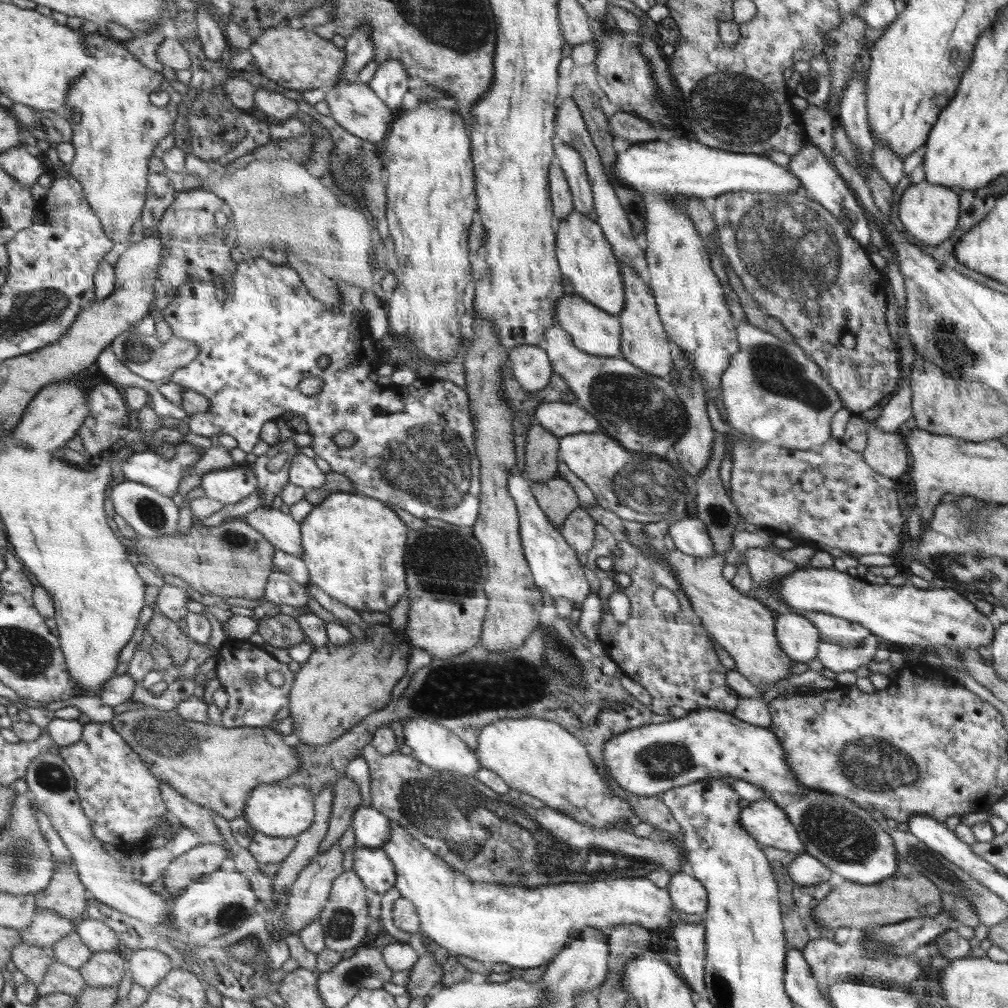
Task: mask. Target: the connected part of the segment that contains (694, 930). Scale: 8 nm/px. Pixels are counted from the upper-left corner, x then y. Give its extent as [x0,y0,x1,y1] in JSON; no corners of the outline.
[673,920,705,994]

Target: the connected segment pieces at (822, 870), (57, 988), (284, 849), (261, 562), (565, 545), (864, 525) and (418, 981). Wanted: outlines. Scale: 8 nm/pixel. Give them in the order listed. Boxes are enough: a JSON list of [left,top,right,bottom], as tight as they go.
[[788,852,832,886],[39,961,88,995],[248,831,296,864],[135,518,276,599],[507,473,590,609],[730,435,904,556],[405,953,443,997]]

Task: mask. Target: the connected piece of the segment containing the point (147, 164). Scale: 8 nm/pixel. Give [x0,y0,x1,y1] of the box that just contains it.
[58,28,184,246]

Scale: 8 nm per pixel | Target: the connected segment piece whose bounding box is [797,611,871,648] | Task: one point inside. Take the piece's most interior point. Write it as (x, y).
(834, 630)

